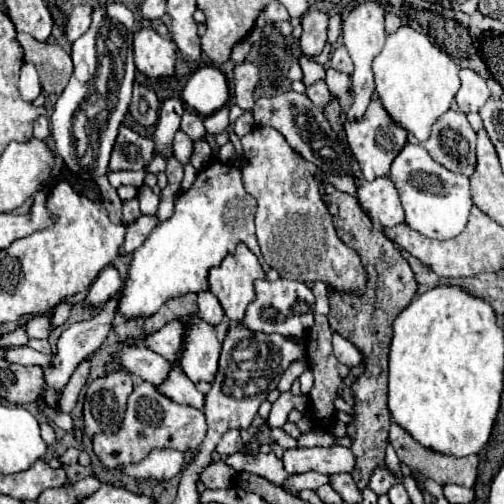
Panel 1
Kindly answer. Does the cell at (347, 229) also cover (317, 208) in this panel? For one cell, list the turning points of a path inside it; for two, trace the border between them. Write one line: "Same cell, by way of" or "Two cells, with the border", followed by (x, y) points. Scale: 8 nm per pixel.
Two cells, with the border (364, 265), (356, 250), (350, 248), (338, 236), (332, 213), (329, 213), (328, 203), (321, 193), (321, 183), (332, 185), (337, 191), (357, 198)

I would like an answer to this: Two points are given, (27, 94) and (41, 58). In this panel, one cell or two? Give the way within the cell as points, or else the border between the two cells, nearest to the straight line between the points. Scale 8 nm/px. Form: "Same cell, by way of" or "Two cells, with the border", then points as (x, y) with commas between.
Two cells, with the border (25, 61), (31, 61), (31, 63), (36, 67), (40, 84), (43, 88), (43, 94)

